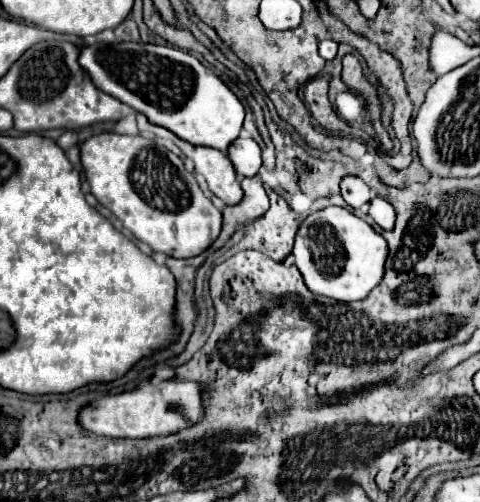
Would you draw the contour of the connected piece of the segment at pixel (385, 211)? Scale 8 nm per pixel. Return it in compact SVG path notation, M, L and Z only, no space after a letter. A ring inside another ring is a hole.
M375 196L371 198L369 202L369 216L373 218L373 222L377 222L383 230L391 230L395 226L395 210L393 206L381 198L381 196Z

